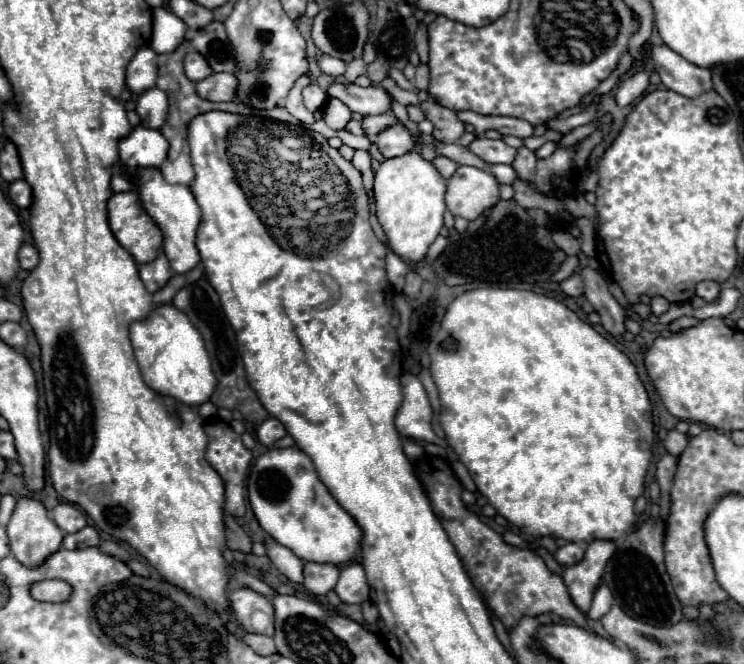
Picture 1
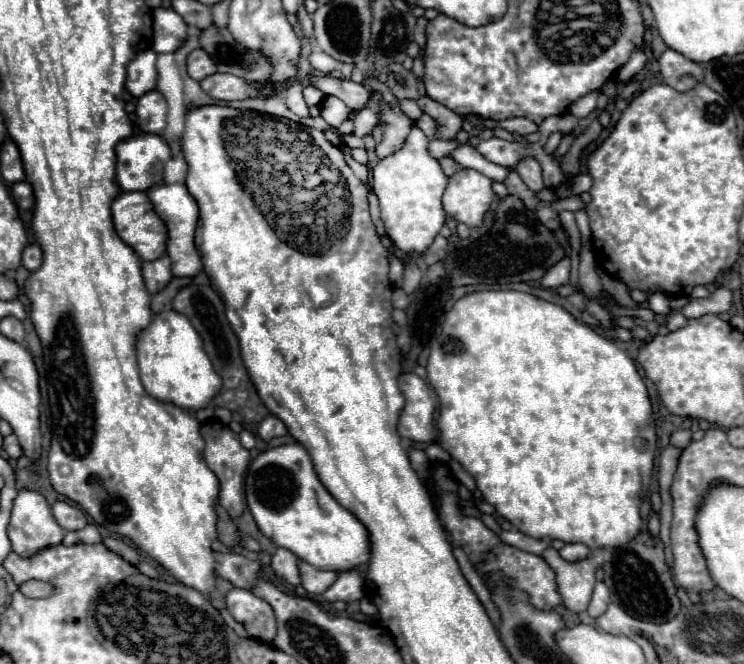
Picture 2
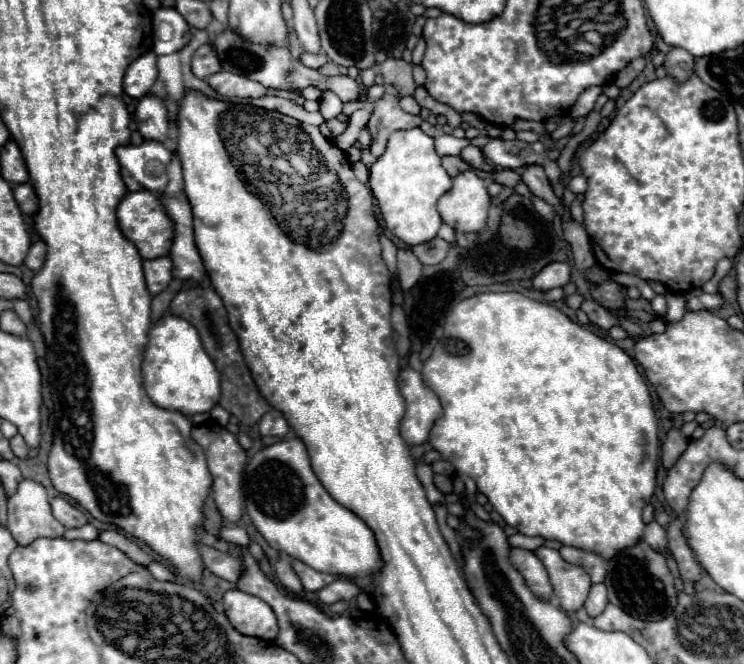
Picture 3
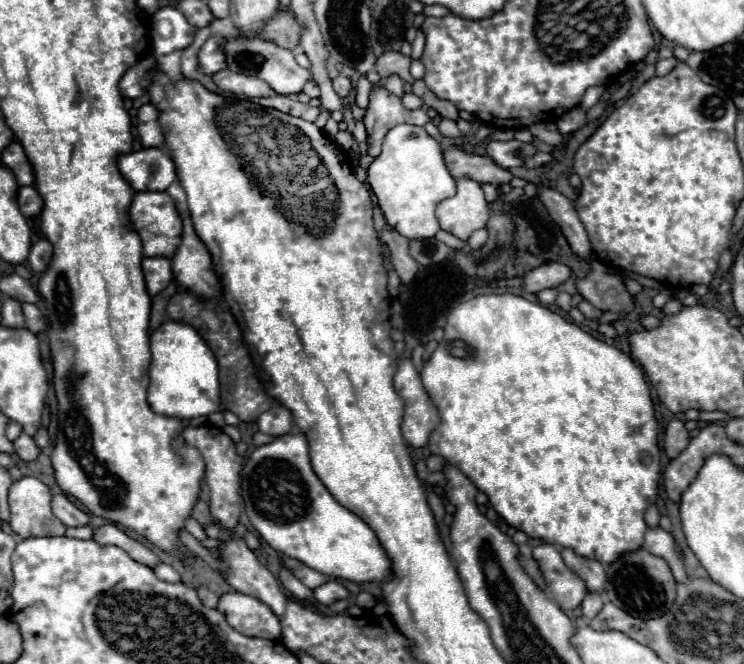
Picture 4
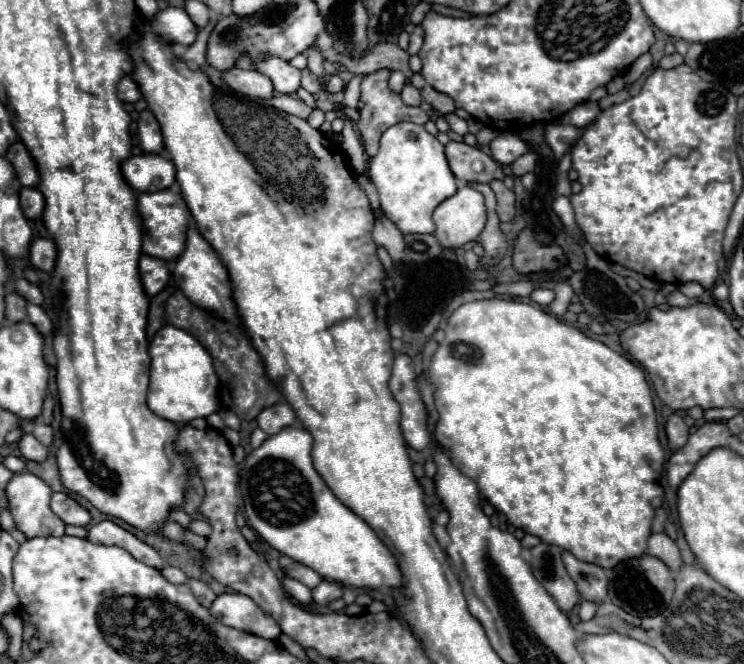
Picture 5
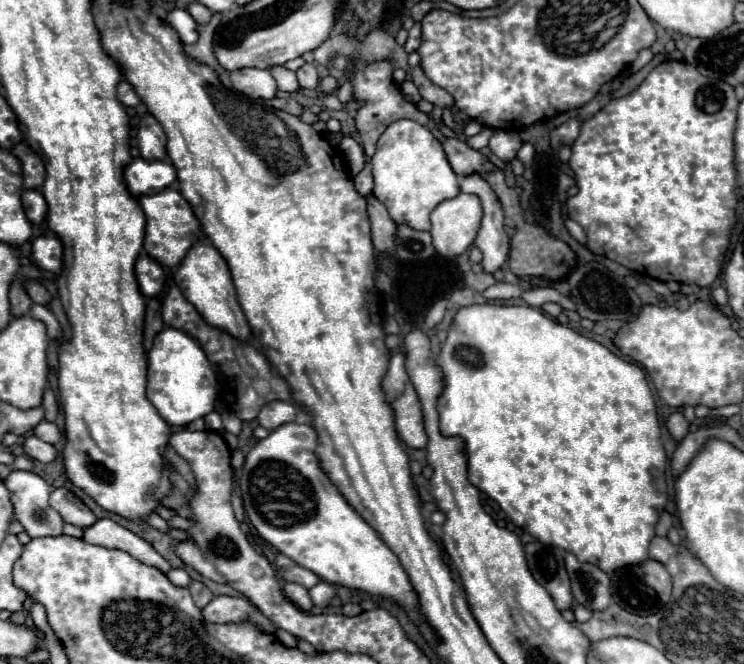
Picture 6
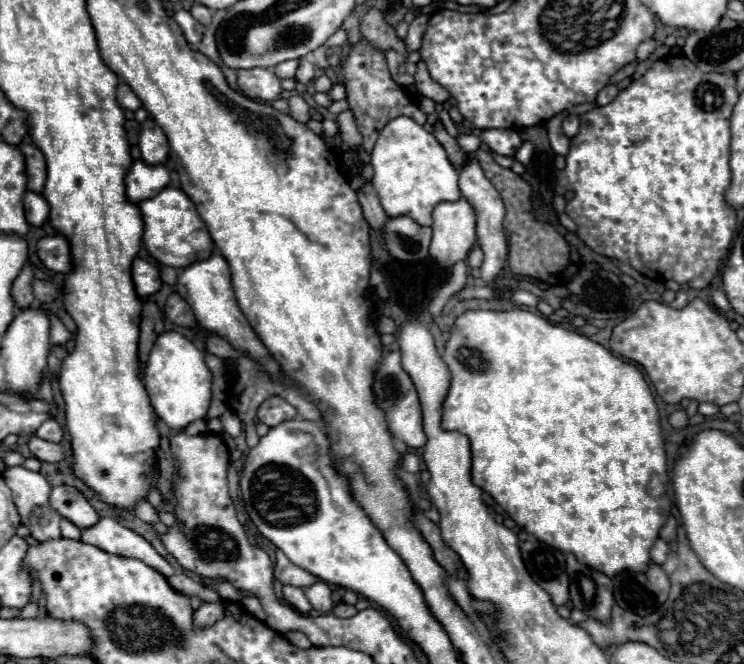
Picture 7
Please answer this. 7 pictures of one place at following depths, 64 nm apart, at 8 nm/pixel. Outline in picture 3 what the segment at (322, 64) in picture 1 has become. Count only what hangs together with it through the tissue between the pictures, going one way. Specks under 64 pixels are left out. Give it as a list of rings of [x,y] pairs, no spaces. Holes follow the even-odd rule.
[[[302,52],[302,54],[300,54],[300,62],[302,62],[304,66],[308,66],[308,68],[320,68],[326,60],[328,60],[328,58],[324,56],[324,52],[322,52],[320,56],[312,56],[312,54],[308,54],[308,52]]]

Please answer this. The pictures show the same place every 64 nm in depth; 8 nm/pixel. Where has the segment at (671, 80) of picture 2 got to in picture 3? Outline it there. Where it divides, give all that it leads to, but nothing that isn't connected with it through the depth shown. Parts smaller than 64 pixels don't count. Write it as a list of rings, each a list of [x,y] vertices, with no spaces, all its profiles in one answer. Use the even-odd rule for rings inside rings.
[[[672,48],[666,56],[666,70],[670,76],[674,76],[676,80],[686,80],[690,74],[692,74],[692,60],[694,56],[688,54],[686,50],[682,48]]]

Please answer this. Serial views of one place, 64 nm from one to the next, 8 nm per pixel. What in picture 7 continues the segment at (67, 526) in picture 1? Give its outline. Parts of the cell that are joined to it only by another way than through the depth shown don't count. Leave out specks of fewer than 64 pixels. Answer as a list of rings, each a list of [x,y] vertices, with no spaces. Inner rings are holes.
[[[64,484],[54,486],[50,492],[50,506],[60,516],[64,516],[66,520],[70,520],[72,524],[76,524],[82,530],[94,526],[100,520],[100,516],[90,506],[90,502],[74,486],[64,486]]]

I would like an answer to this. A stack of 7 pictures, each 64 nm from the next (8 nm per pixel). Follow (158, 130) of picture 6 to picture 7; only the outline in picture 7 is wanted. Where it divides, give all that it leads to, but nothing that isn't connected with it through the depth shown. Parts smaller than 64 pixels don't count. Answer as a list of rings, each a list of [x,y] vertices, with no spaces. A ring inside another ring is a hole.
[[[148,118],[142,124],[140,152],[142,152],[142,160],[152,166],[166,164],[166,160],[168,160],[168,152],[170,152],[168,140],[166,140],[164,132],[160,130],[160,126],[152,118]]]

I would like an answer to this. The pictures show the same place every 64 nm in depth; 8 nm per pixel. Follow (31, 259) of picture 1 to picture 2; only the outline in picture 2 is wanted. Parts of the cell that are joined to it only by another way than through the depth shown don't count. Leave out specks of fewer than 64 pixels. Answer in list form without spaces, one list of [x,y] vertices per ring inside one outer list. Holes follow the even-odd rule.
[[[30,244],[22,254],[22,264],[28,270],[38,270],[42,264],[42,248],[38,244]]]

